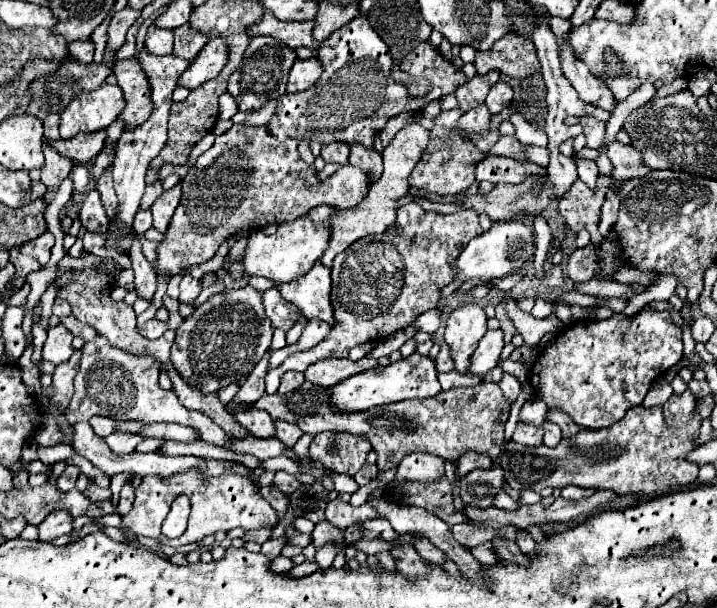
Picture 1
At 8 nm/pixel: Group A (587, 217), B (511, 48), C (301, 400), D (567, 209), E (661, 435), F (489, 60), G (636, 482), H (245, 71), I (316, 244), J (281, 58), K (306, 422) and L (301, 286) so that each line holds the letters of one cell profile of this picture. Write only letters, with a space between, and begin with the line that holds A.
A D
B F
C K
E G
H J
I
L

